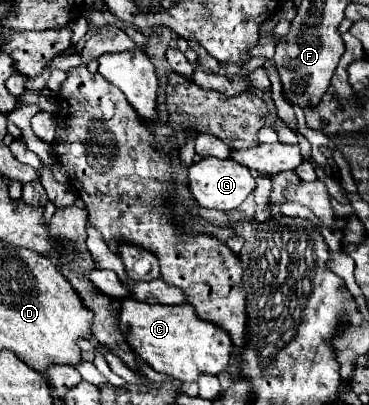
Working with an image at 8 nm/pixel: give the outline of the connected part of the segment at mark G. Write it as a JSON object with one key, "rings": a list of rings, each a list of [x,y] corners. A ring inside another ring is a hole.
{"rings":[[[206,157],[200,163],[194,163],[188,171],[188,189],[192,193],[192,199],[198,207],[204,209],[218,209],[218,211],[232,211],[240,207],[240,203],[254,191],[256,181],[248,167],[242,167],[240,163],[234,163],[232,159],[216,159]]]}

